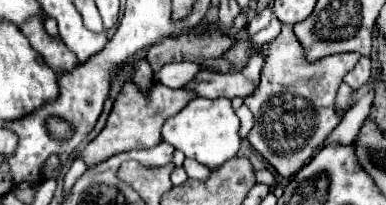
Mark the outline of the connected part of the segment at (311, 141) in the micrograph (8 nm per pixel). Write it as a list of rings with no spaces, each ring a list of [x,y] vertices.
[[[288,25],[282,27],[274,41],[264,45],[254,43],[250,55],[254,53],[262,53],[264,65],[258,91],[244,101],[256,117],[256,125],[250,131],[248,141],[282,177],[290,177],[310,161],[324,139],[340,123],[340,117],[334,111],[336,91],[344,75],[352,71],[362,55],[340,53],[330,55],[330,59],[318,59],[318,63],[306,63],[306,59],[302,59],[302,45]]]

